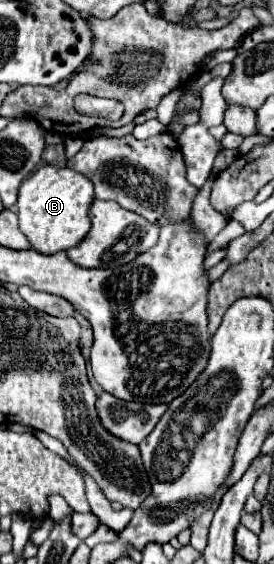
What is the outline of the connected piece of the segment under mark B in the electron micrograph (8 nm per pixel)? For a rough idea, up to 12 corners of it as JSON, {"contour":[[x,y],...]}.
{"contour":[[43,165],[19,187],[23,235],[43,255],[91,229],[93,183]]}

